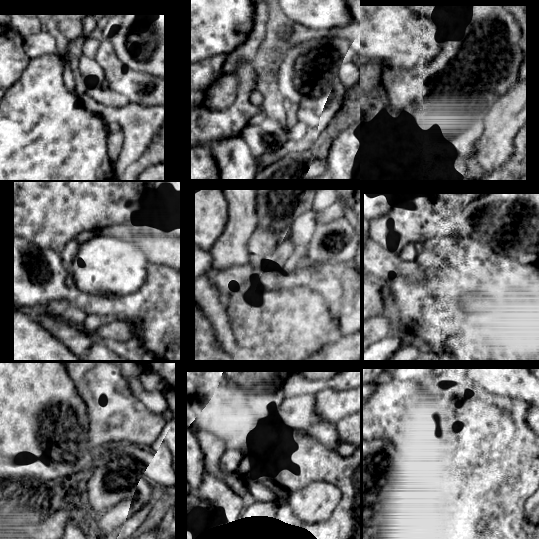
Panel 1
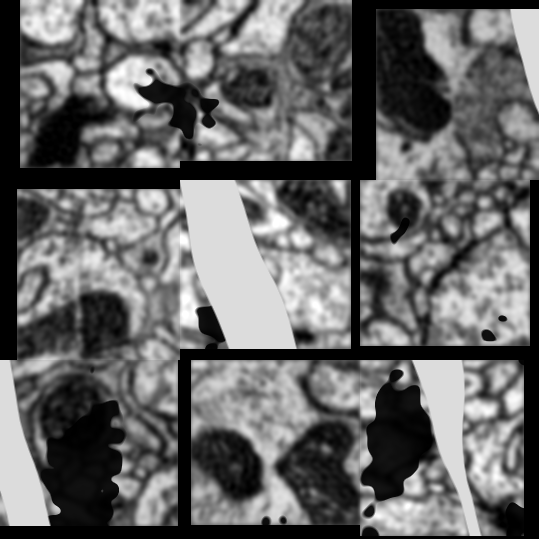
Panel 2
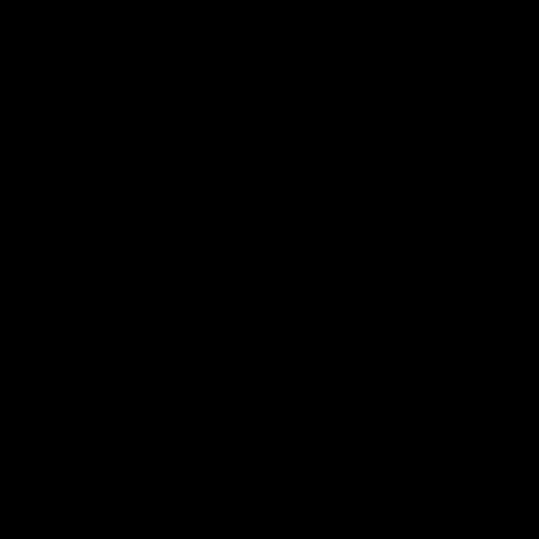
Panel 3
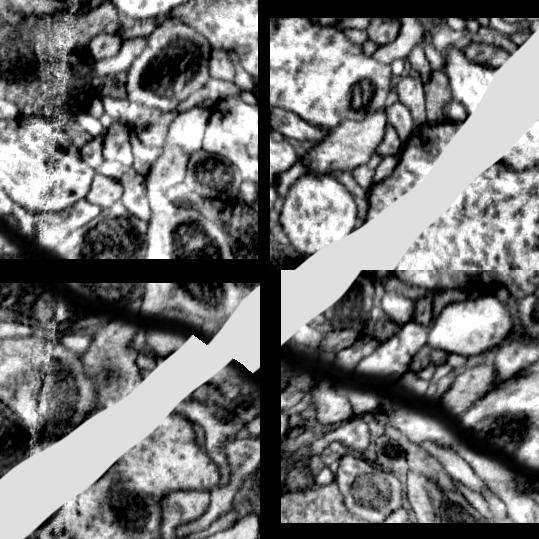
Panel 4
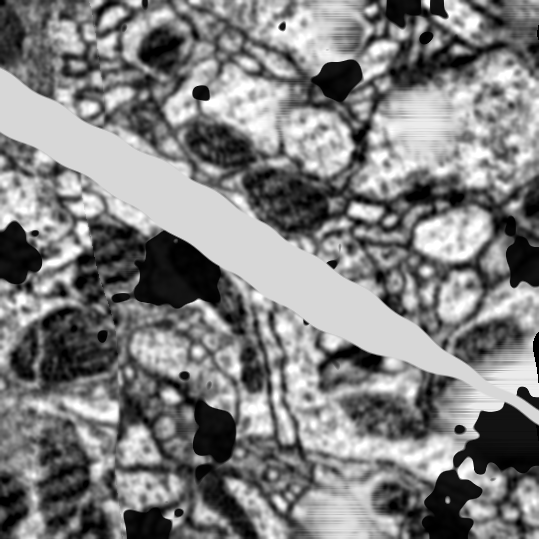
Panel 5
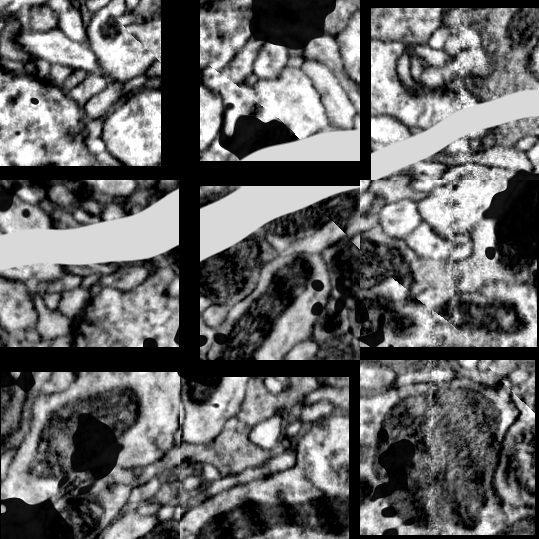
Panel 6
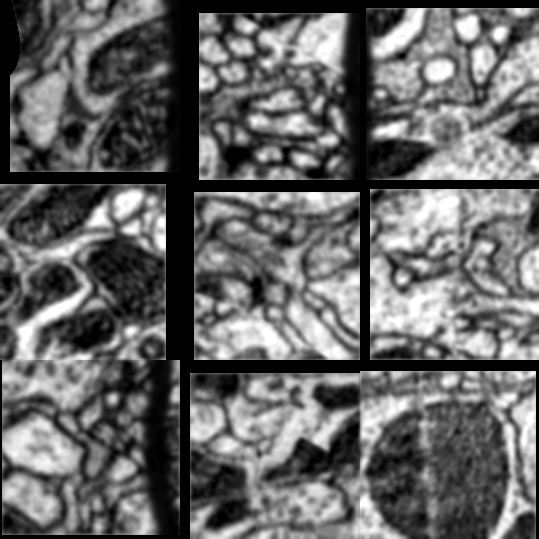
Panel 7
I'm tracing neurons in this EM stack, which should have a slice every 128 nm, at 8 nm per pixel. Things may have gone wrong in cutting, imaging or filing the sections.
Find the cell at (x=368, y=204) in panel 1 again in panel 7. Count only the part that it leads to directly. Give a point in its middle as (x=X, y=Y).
(x=204, y=421)

